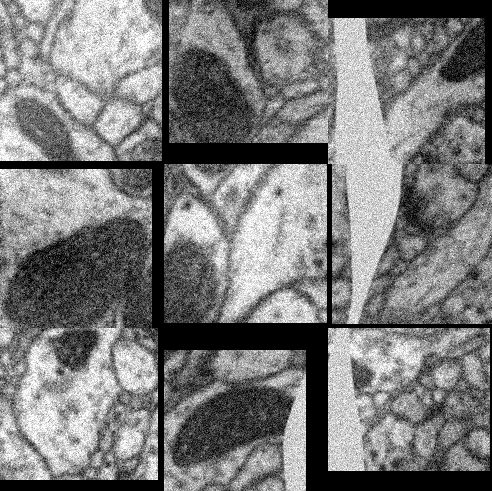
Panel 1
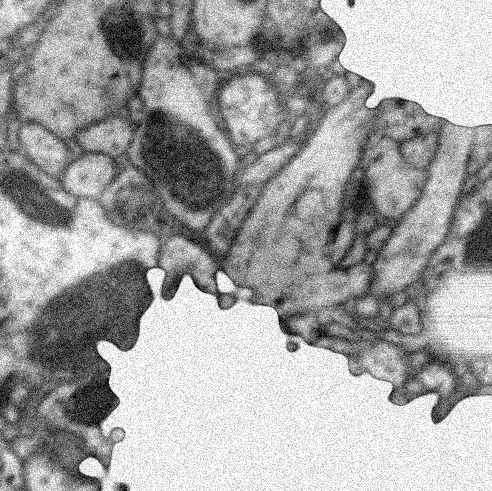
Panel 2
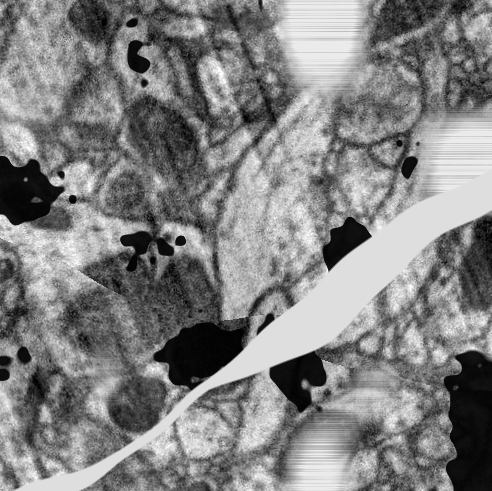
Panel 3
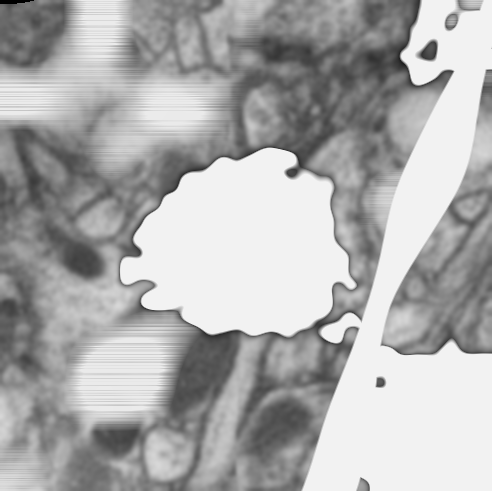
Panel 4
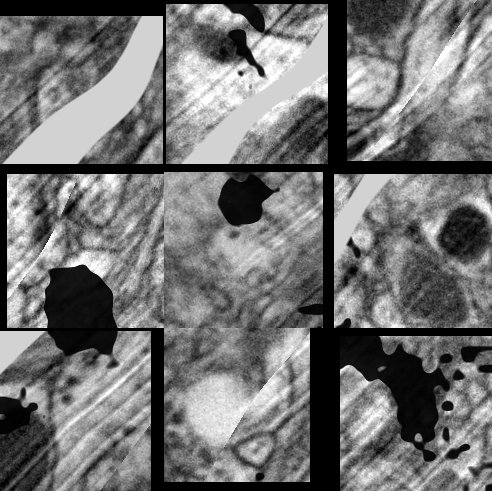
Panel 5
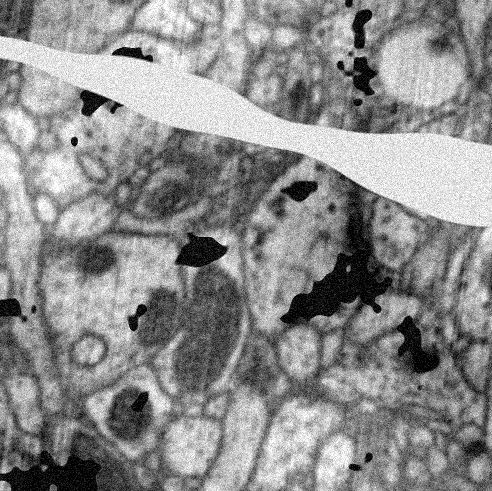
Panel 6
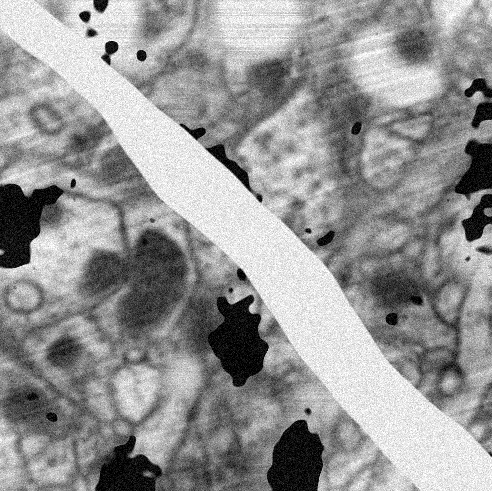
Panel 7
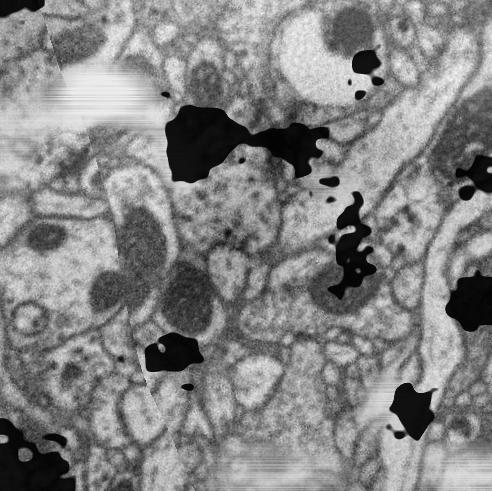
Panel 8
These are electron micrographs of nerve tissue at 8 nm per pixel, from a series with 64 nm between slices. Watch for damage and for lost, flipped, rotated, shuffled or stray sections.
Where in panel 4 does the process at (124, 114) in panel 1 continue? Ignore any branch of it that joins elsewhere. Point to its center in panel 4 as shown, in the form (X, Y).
(104, 221)

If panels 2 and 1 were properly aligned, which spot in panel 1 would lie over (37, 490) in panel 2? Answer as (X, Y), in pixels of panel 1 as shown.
(30, 425)

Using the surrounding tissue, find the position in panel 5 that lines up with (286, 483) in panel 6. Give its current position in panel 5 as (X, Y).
(486, 101)

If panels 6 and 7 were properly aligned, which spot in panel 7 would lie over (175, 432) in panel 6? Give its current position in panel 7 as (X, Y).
(114, 376)

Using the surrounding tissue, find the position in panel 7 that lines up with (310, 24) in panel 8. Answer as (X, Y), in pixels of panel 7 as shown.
(375, 34)

